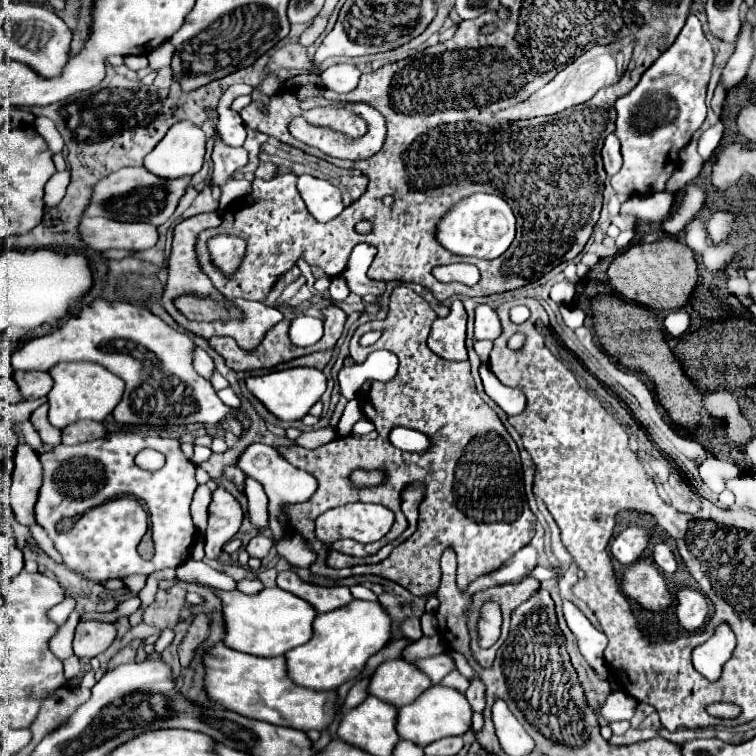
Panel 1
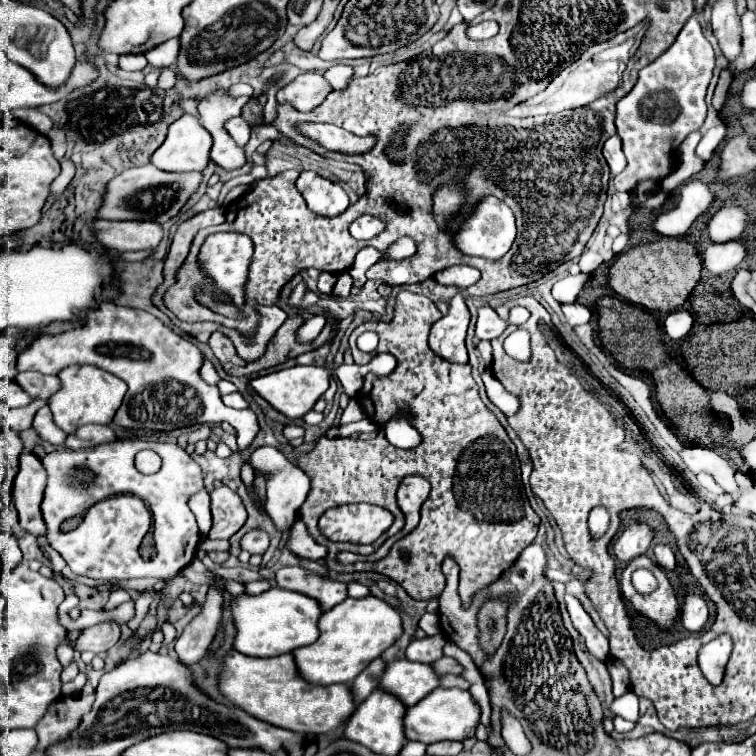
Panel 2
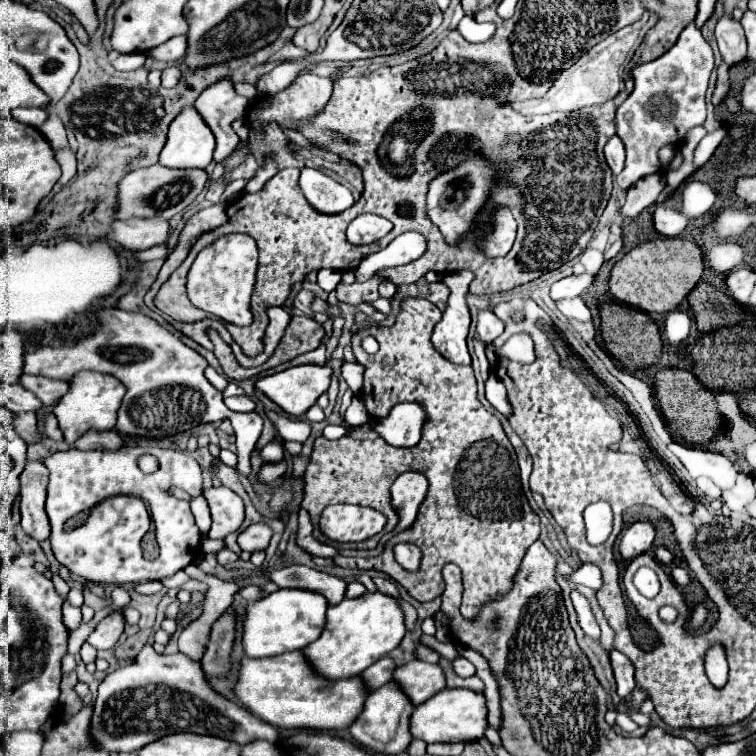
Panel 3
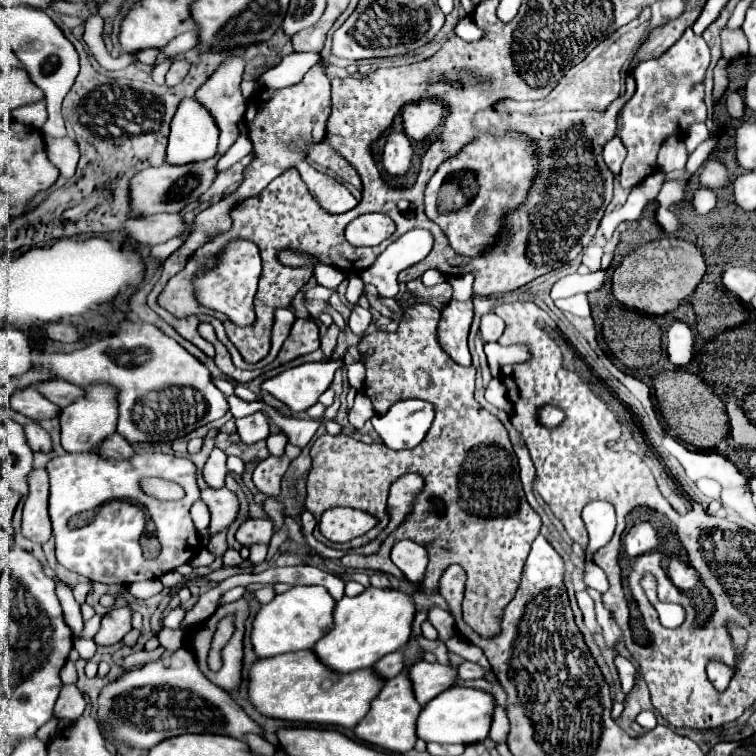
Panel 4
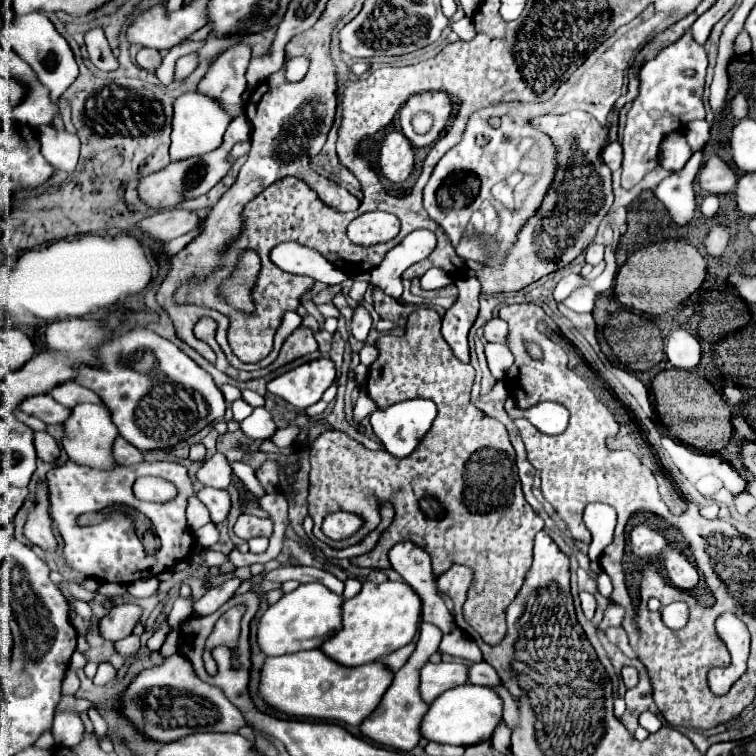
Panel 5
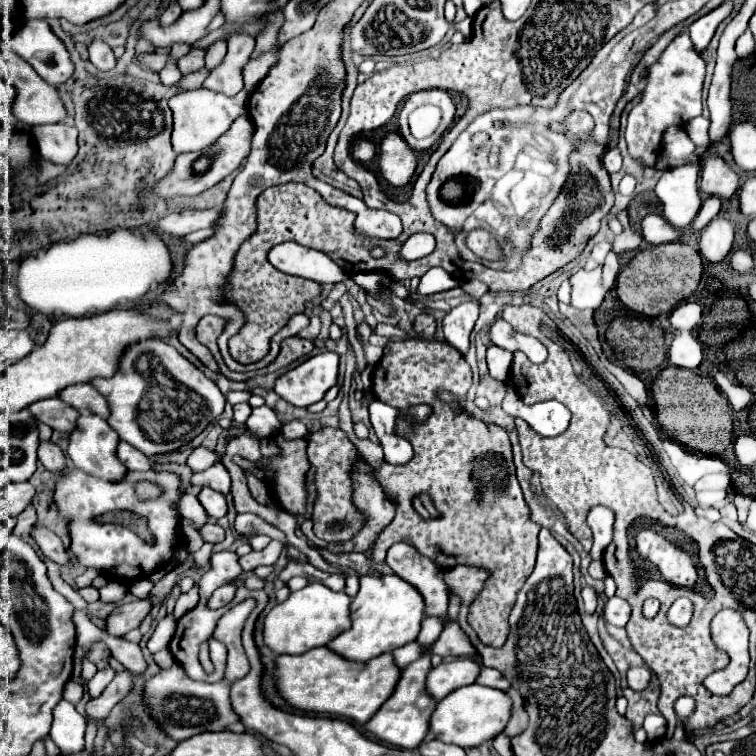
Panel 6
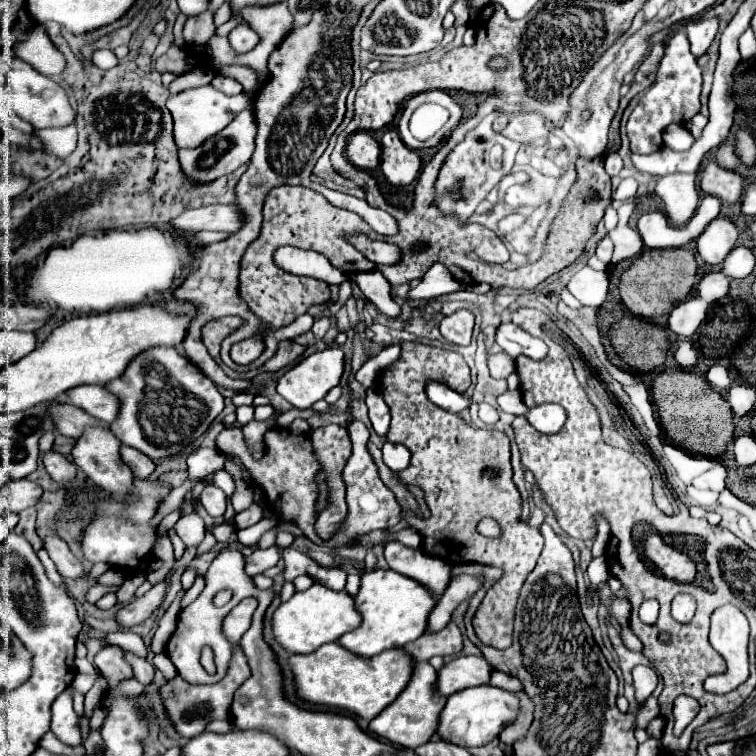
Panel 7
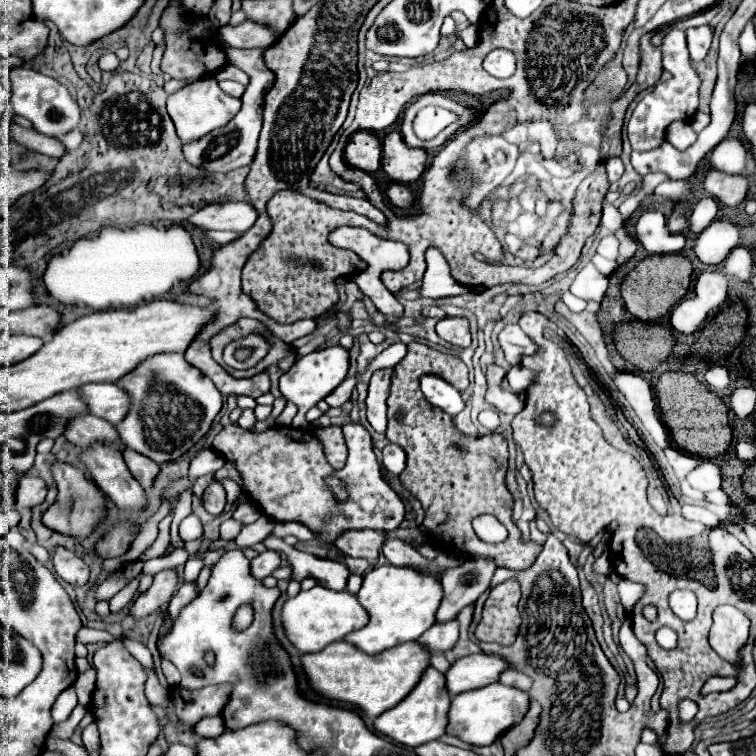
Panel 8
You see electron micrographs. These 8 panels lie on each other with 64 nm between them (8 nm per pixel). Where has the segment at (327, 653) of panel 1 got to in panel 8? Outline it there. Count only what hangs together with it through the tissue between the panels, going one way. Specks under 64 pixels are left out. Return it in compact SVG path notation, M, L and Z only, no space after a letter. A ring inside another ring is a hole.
M386 564L364 574L362 588L356 596L362 608L366 608L370 620L364 628L350 632L344 640L366 654L378 654L396 644L418 640L434 624L434 614L442 600L442 586L428 574Z

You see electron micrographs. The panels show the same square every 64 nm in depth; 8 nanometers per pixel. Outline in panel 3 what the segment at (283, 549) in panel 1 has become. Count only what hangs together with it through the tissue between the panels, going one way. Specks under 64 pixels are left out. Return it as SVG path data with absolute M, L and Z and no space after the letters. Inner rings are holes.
M301 508L298 514L298 528L296 530L296 544L312 554L312 556L322 556L322 558L330 558L334 556L338 550L332 550L330 546L324 546L324 543L318 542L314 538L312 521L310 520L310 515L308 512Z

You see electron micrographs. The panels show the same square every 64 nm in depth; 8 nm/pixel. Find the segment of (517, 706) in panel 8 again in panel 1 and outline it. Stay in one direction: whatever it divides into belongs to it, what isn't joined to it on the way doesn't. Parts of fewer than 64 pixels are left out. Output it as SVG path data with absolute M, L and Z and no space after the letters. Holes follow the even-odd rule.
M430 686L422 692L412 704L406 704L398 710L396 732L402 740L410 740L416 746L428 746L444 736L462 736L472 726L472 708L464 694L446 686Z

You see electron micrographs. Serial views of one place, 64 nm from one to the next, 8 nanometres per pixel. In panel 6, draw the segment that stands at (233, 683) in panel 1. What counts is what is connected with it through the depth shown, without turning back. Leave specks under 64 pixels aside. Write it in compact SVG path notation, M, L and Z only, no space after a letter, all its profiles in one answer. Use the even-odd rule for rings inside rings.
M312 648L300 656L278 656L276 660L276 672L274 672L274 680L276 680L276 690L282 696L282 700L292 706L294 710L302 712L302 714L328 714L328 716L342 716L344 720L356 722L356 724L364 724L370 720L370 716L384 704L384 700L392 694L398 676L400 676L400 668L394 664L392 654L380 654L372 660L368 660L366 664L358 664L358 662L350 662L344 660L342 656L334 654L328 648Z

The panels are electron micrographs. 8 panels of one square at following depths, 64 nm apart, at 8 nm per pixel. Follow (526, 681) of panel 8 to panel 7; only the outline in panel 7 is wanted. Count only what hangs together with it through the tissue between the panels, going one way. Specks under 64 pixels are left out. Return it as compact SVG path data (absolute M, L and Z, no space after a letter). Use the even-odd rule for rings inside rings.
M498 670L492 672L488 684L490 684L490 686L504 688L504 690L510 690L510 692L518 692L518 690L522 690L522 682L520 682L518 678L512 678L512 676L508 676L508 674L504 674L504 672L498 672Z

